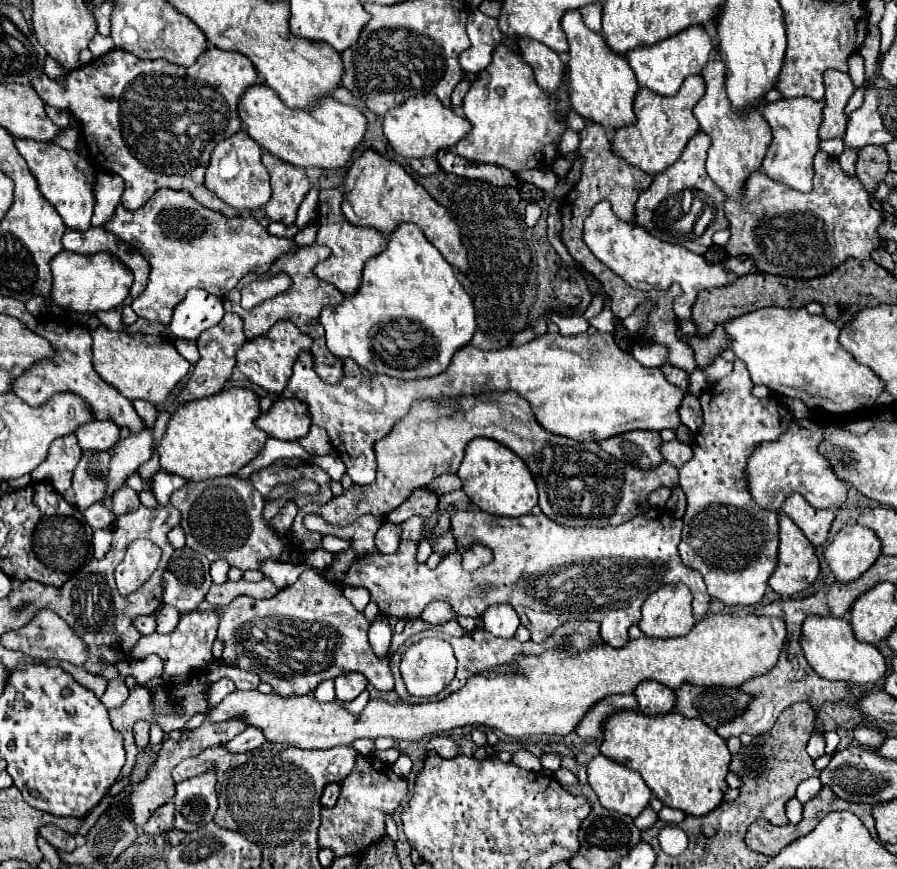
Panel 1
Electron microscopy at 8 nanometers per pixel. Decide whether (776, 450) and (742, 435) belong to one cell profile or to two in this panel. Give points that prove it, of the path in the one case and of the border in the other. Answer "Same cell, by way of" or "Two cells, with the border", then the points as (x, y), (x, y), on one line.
Two cells, with the border (754, 500), (749, 494), (744, 479), (748, 457), (752, 454), (758, 443), (779, 439), (781, 432), (785, 431), (787, 424), (793, 419)

